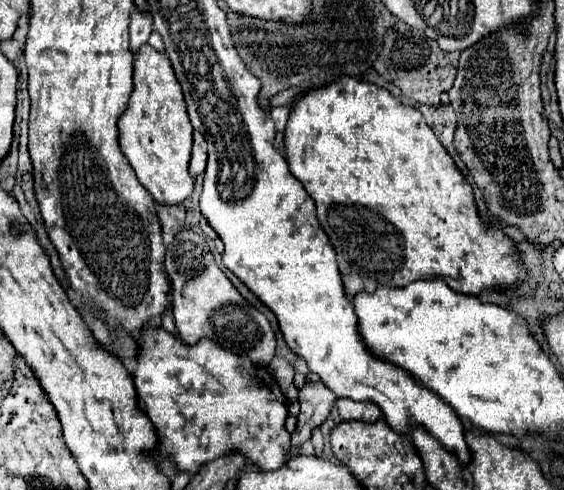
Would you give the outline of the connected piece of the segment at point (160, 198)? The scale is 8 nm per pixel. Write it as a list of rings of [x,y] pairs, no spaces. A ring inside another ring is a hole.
[[[144,44],[134,60],[134,92],[124,118],[118,120],[120,148],[136,172],[138,182],[152,194],[156,204],[182,204],[194,190],[188,172],[192,150],[192,124],[182,98],[182,88],[174,76],[170,60]]]

